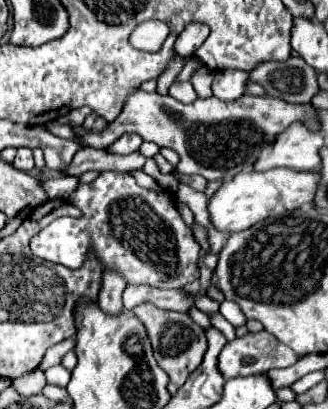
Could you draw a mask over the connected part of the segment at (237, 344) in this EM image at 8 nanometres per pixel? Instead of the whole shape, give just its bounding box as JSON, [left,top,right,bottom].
[219,332,301,380]

